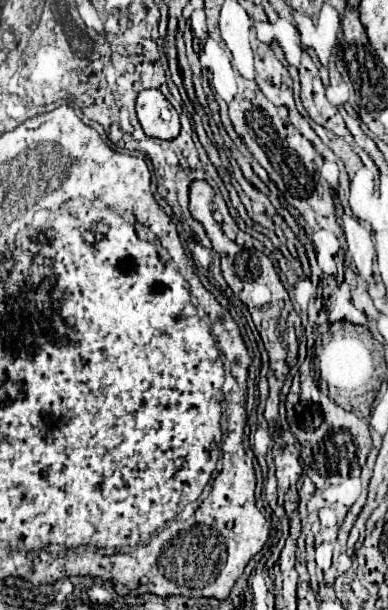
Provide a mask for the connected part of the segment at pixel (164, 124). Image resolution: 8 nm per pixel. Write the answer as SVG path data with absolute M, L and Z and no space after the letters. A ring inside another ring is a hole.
M141 90L137 96L137 118L147 136L171 140L179 134L179 114L161 90Z

